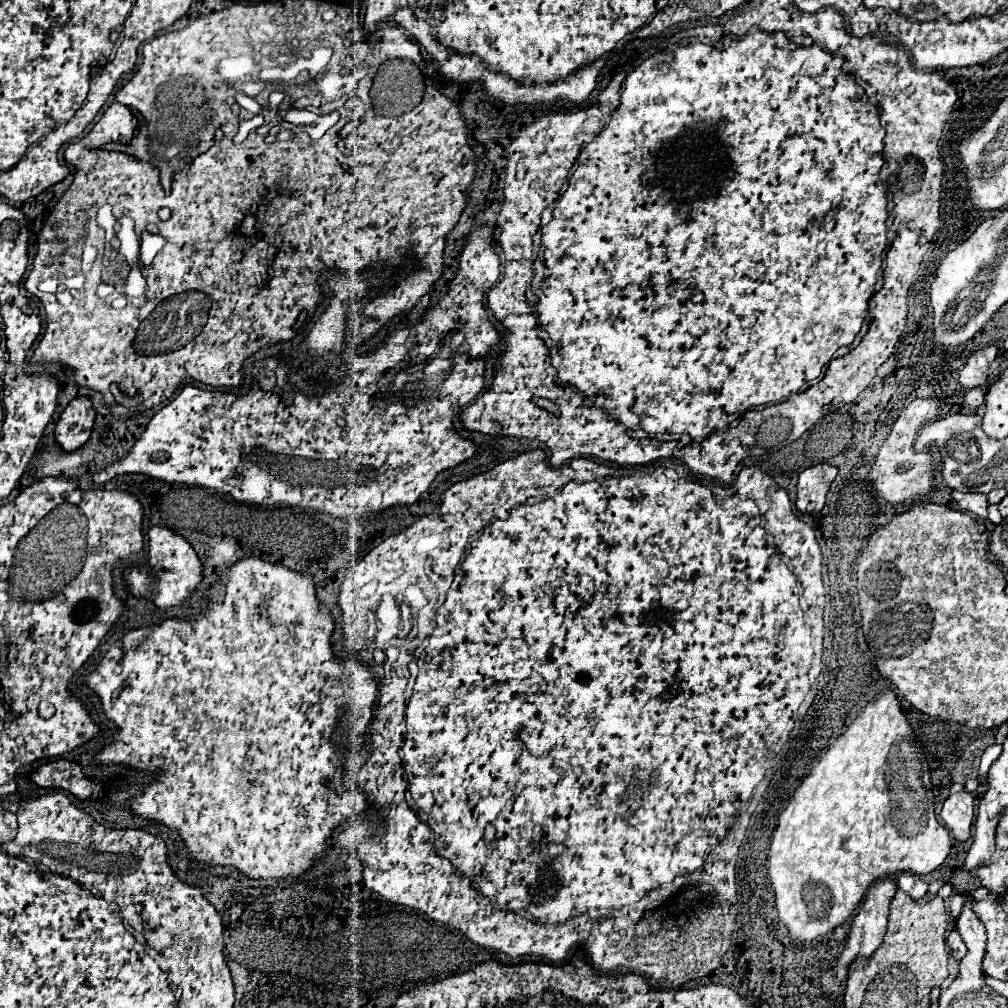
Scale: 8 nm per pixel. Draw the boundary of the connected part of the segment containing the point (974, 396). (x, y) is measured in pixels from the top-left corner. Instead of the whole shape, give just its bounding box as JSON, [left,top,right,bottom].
[964,388,984,410]

